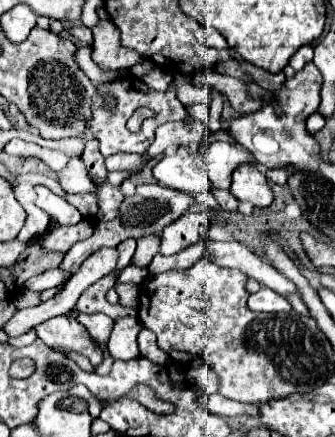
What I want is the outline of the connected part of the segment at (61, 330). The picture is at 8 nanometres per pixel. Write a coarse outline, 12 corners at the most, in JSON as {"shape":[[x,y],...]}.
{"shape":[[73,316],[39,324],[47,346],[85,354],[93,366],[101,348]]}

